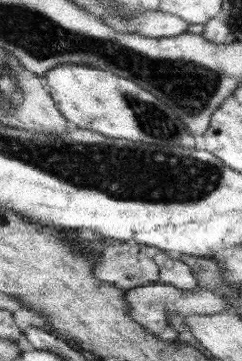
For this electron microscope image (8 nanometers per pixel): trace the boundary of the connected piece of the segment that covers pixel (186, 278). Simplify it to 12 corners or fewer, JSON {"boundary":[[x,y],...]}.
{"boundary":[[163,251],[155,283],[185,291],[198,287],[193,270]]}

